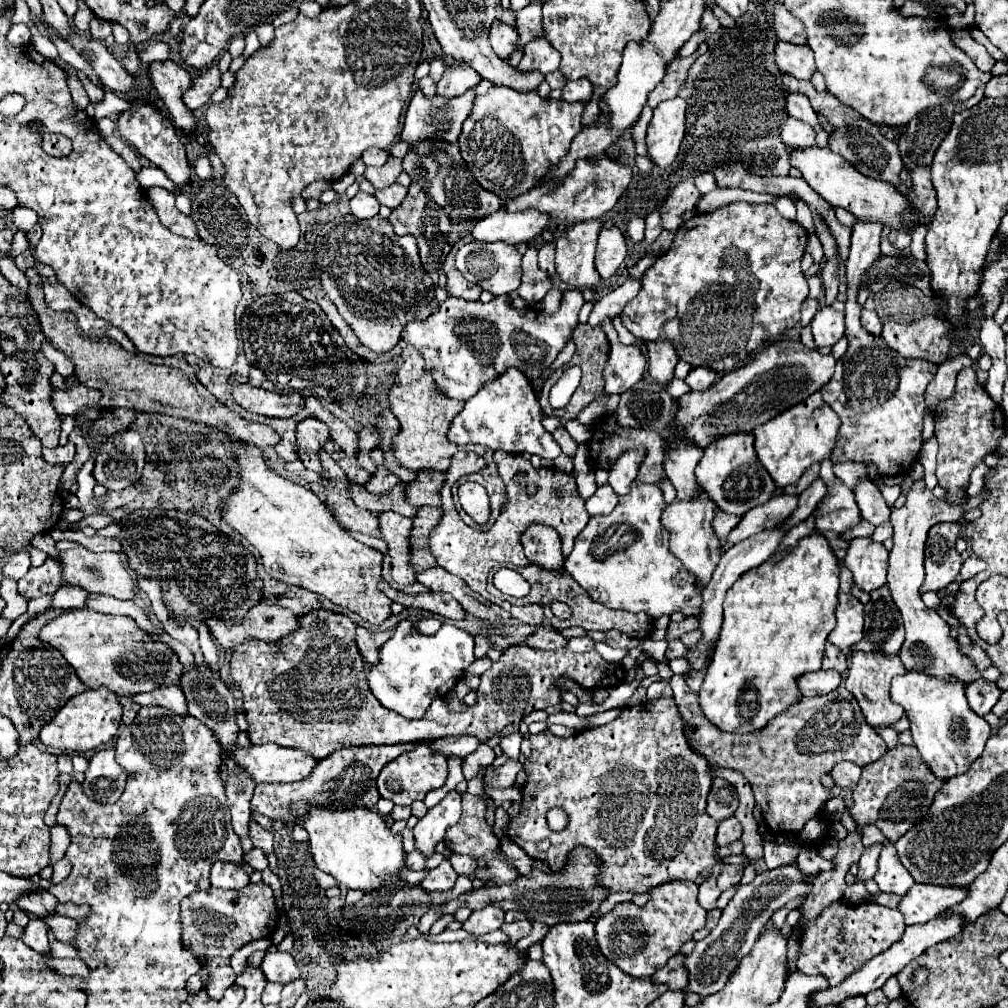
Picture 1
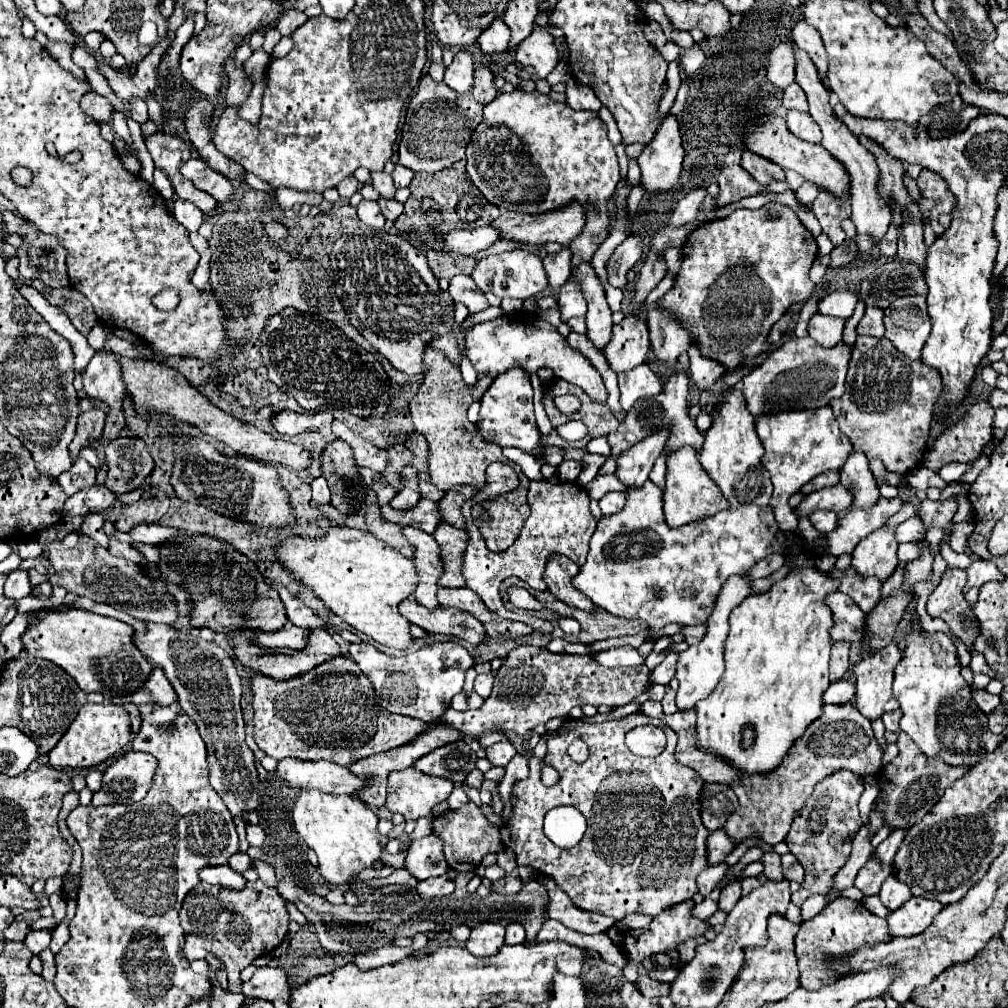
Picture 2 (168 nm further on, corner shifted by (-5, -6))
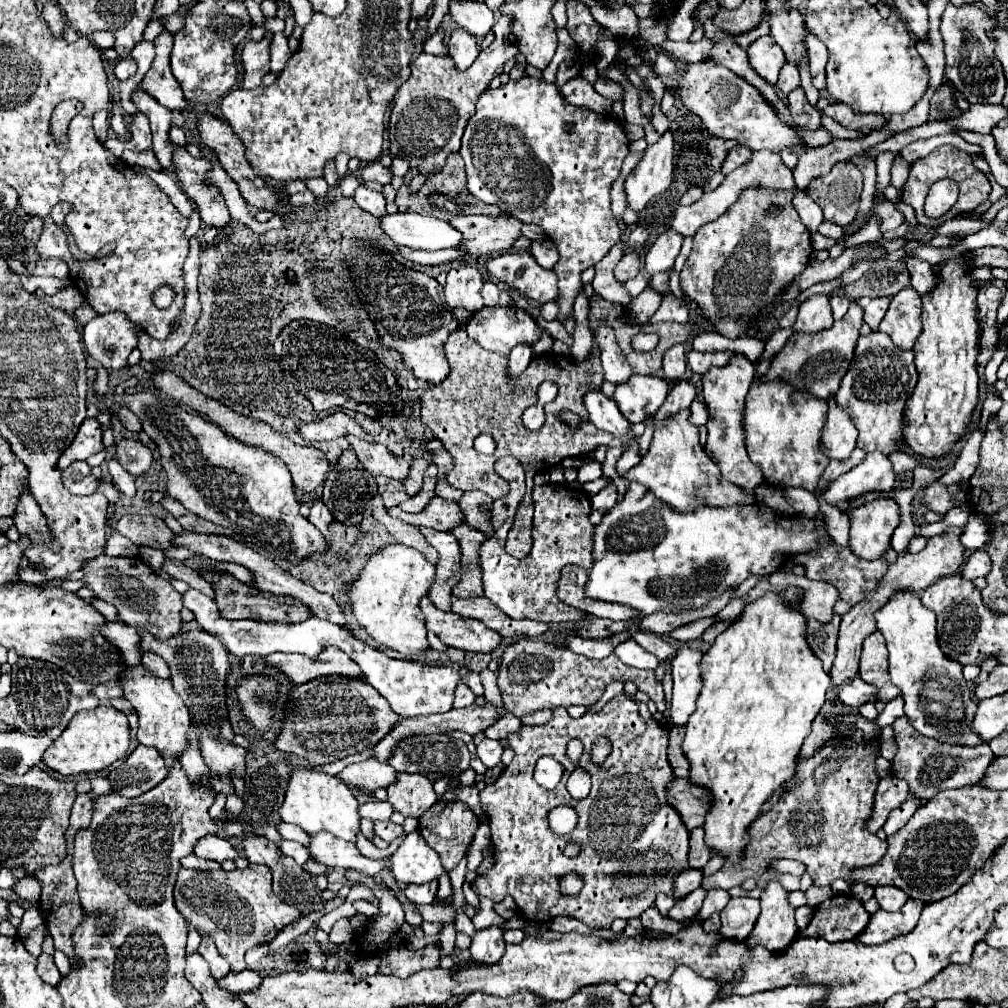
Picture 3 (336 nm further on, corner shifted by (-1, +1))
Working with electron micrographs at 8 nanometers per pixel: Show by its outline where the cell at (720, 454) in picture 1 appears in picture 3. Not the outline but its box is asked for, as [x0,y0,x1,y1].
[702,354,762,494]

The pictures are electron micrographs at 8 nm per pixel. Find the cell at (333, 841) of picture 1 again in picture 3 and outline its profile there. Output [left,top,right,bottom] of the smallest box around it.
[278,768,360,842]

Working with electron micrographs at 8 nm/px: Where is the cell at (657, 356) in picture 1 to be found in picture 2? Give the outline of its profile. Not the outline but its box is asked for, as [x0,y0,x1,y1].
[646,273,690,367]

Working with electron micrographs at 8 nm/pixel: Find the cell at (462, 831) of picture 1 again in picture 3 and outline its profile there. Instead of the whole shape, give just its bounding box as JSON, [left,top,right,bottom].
[418,800,478,872]

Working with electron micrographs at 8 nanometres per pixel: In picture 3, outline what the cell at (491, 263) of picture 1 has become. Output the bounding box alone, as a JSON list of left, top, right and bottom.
[486,254,558,306]

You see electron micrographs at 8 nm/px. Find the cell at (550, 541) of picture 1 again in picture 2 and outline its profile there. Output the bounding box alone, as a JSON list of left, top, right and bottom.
[544,555,594,611]

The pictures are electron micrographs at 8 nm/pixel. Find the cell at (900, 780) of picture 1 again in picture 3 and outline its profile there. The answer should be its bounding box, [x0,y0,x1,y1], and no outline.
[892,716,992,800]

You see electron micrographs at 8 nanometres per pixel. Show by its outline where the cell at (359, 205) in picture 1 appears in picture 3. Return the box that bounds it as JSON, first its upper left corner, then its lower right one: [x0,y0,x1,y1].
[354,184,386,218]

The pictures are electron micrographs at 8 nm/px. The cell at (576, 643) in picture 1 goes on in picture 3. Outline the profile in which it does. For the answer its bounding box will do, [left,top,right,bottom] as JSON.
[614,638,658,670]

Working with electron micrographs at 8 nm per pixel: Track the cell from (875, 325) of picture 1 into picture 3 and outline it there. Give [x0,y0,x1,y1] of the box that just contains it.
[858,298,892,332]

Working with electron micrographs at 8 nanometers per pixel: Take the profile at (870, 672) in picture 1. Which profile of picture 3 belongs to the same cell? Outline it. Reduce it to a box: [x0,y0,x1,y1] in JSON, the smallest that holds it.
[860,630,900,702]

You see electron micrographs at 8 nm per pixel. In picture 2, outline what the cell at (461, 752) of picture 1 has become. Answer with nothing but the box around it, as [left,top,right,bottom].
[414,739,476,781]

